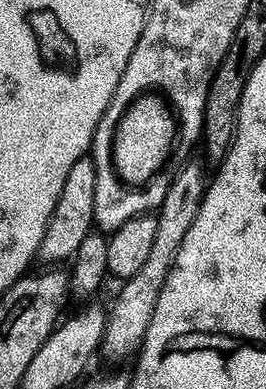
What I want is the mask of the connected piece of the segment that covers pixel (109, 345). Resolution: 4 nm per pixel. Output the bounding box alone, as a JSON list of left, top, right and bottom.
[100,162,207,359]

